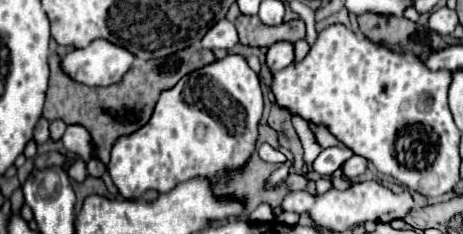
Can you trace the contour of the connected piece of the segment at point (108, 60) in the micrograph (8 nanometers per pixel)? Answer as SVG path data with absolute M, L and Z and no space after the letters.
M93 40L87 48L69 52L61 64L65 72L87 86L111 86L119 82L135 62L135 56L107 40Z

